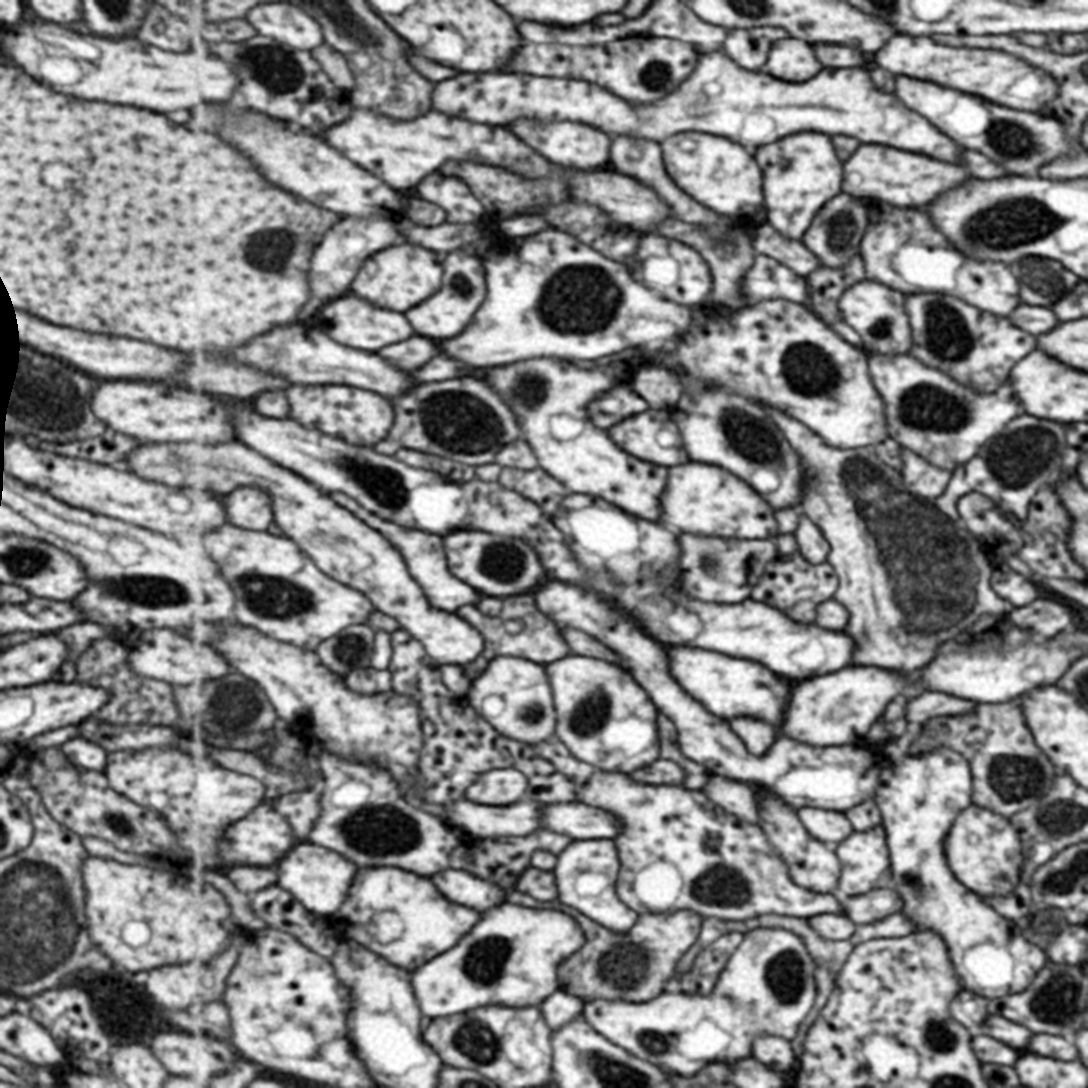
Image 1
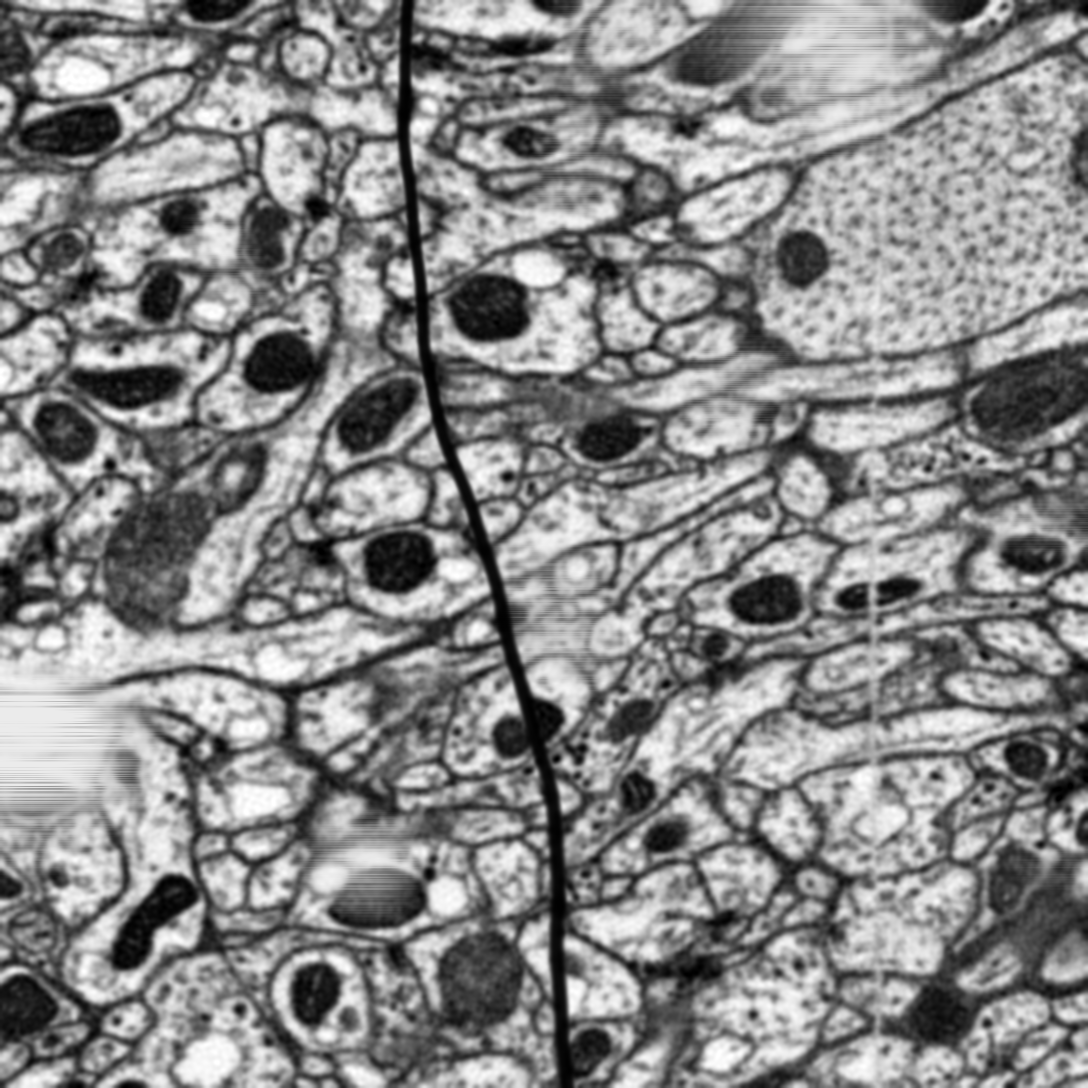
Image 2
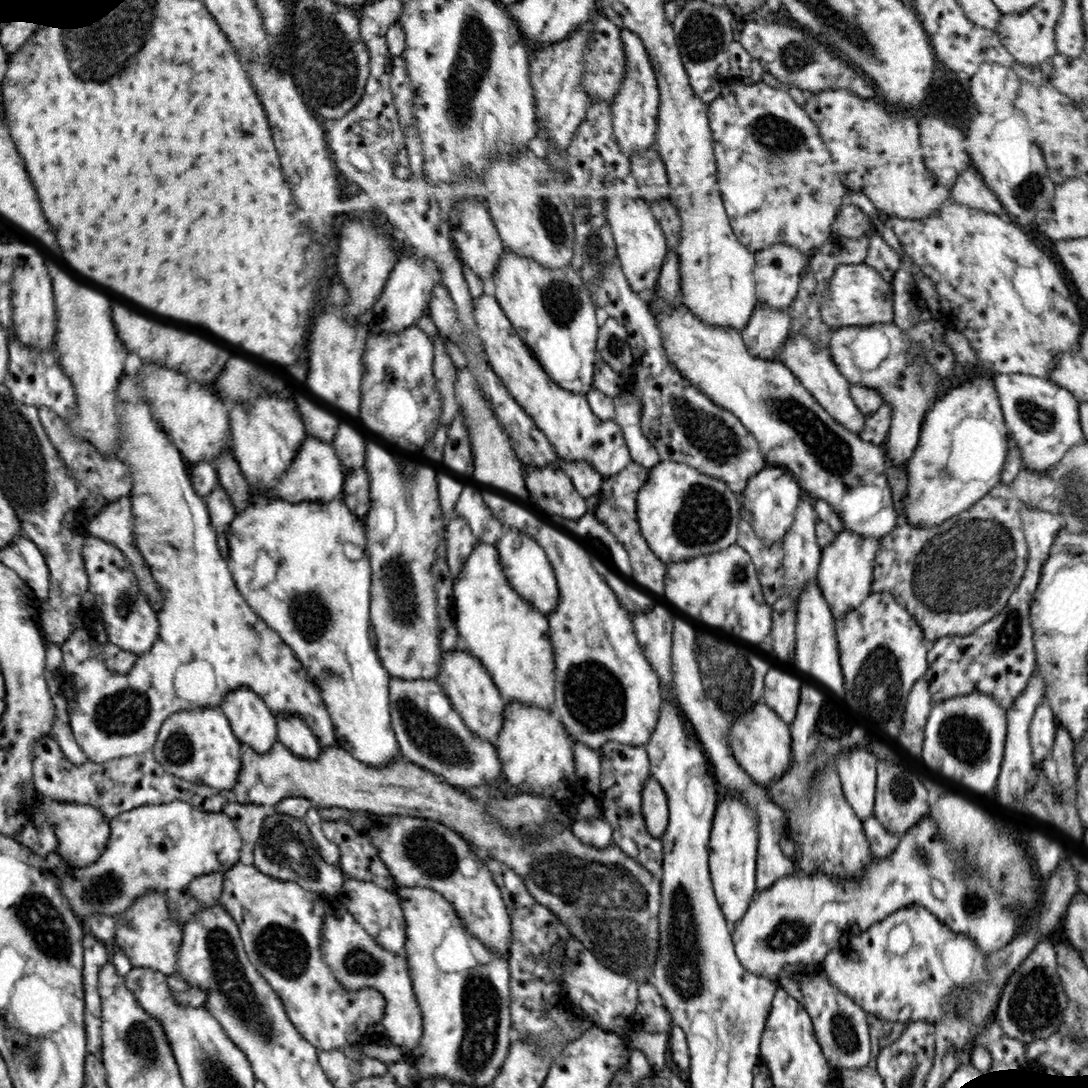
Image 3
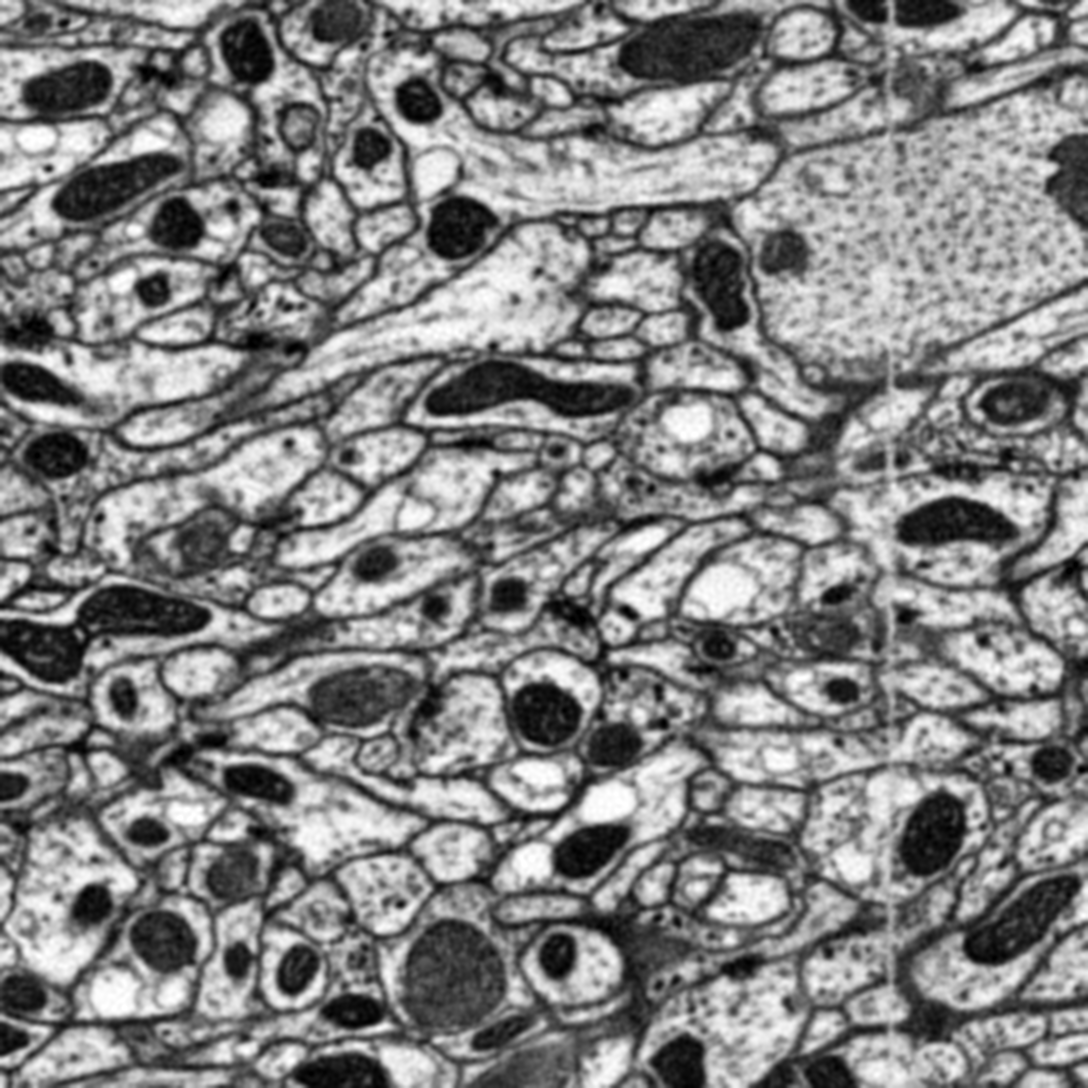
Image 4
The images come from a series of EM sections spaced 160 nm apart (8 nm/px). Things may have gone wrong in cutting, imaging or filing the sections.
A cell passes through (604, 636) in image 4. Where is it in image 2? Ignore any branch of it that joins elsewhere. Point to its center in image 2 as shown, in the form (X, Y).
(717, 548)

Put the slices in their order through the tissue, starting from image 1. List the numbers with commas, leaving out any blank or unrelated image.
1, 2, 3, 4

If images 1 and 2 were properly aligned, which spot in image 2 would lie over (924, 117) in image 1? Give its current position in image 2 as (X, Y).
(181, 107)

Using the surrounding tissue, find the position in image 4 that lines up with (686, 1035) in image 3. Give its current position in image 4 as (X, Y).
(54, 606)

